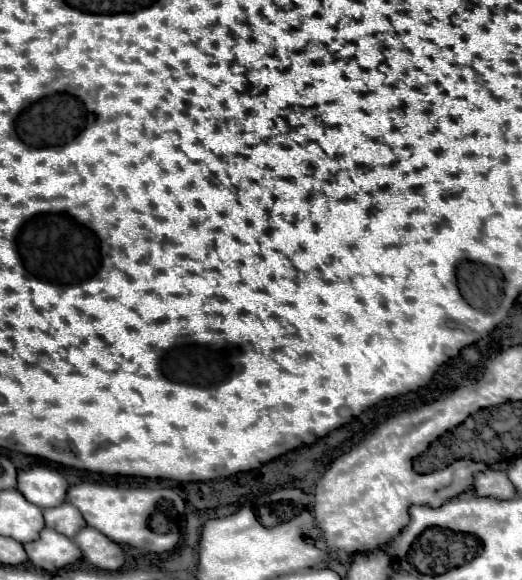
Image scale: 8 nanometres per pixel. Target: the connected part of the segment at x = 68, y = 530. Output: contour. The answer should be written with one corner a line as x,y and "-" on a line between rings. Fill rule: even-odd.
69,502
55,506
55,508
45,508
43,516
45,516
45,524
49,528
53,528
53,530
69,536
69,538
73,538
85,526
81,512

